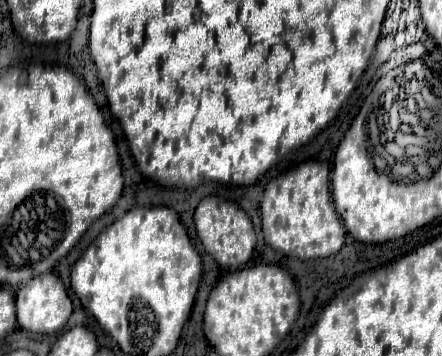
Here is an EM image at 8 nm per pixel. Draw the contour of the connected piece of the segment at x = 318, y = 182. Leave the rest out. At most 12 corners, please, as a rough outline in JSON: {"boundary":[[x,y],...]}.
{"boundary":[[308,160],[268,180],[268,246],[328,258],[346,230],[328,164]]}

